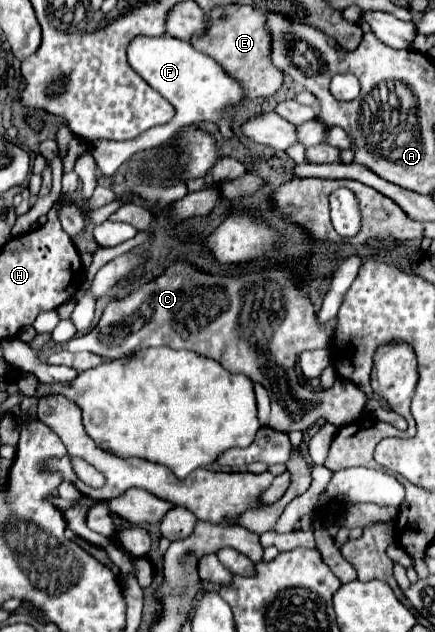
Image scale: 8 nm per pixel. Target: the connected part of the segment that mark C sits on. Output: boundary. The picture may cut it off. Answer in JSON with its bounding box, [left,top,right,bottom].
[67,262,367,434]

